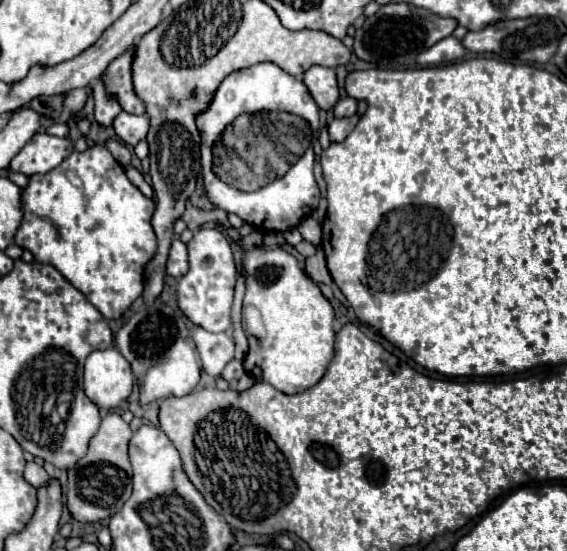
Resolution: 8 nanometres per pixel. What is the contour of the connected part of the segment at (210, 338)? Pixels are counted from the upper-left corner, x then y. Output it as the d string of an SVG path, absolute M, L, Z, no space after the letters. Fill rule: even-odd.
M195 327L191 339L195 341L203 369L209 375L217 377L223 371L223 367L233 359L235 345L227 333L211 333L201 327Z

